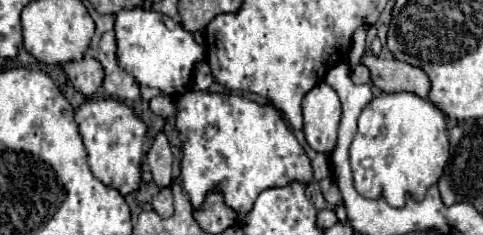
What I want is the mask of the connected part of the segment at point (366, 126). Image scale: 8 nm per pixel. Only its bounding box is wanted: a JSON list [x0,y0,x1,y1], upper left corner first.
[350,92,450,208]

